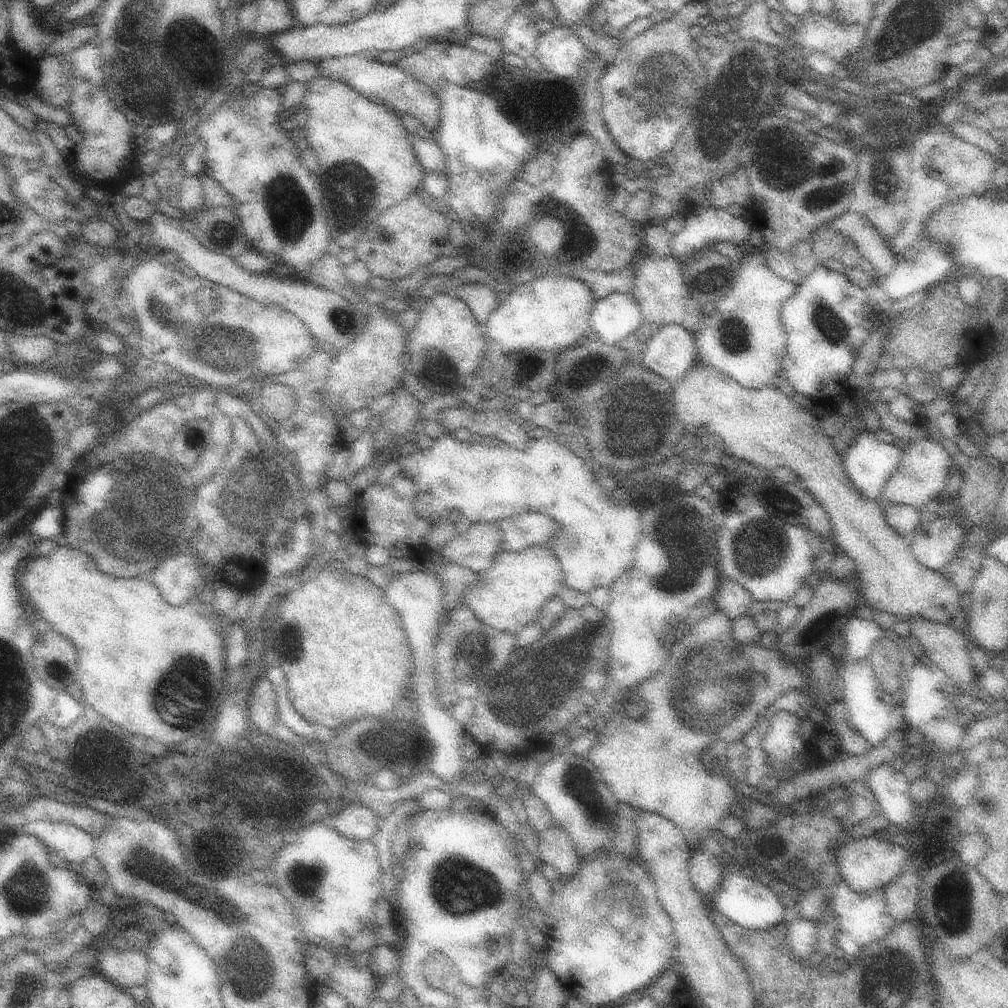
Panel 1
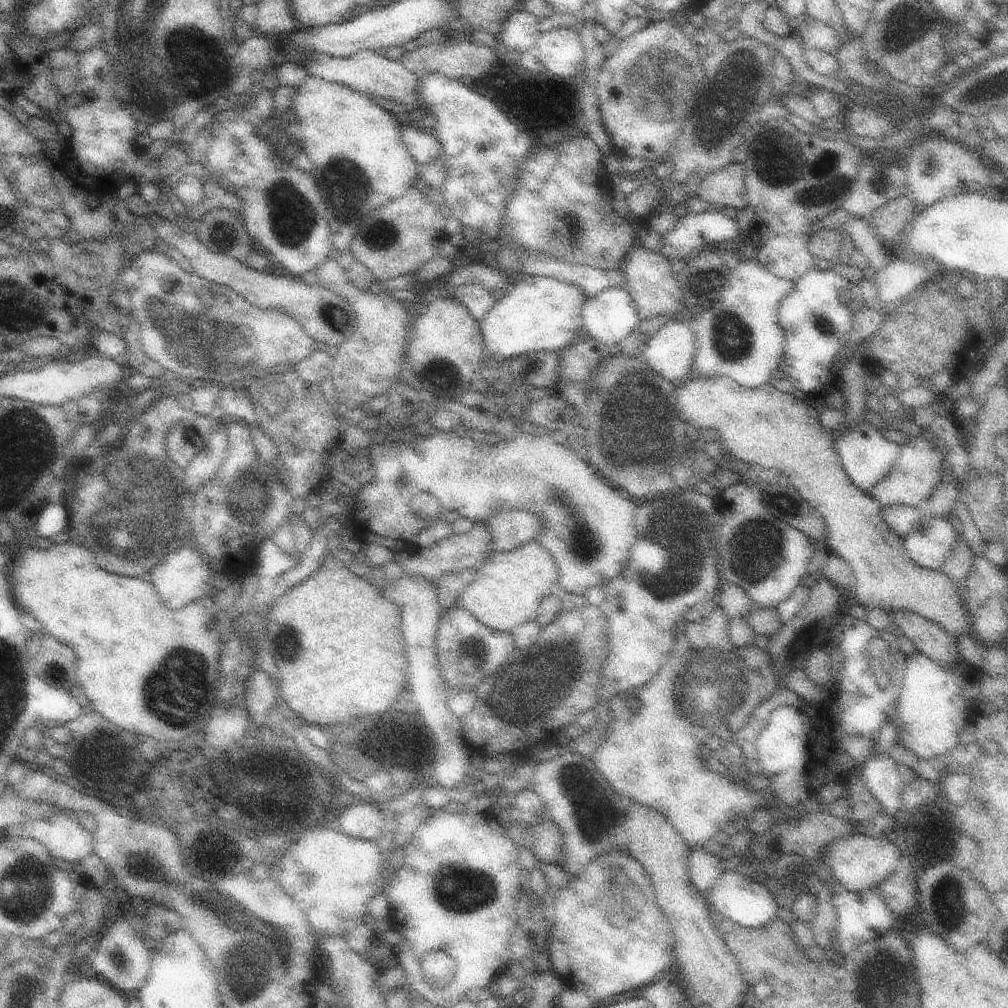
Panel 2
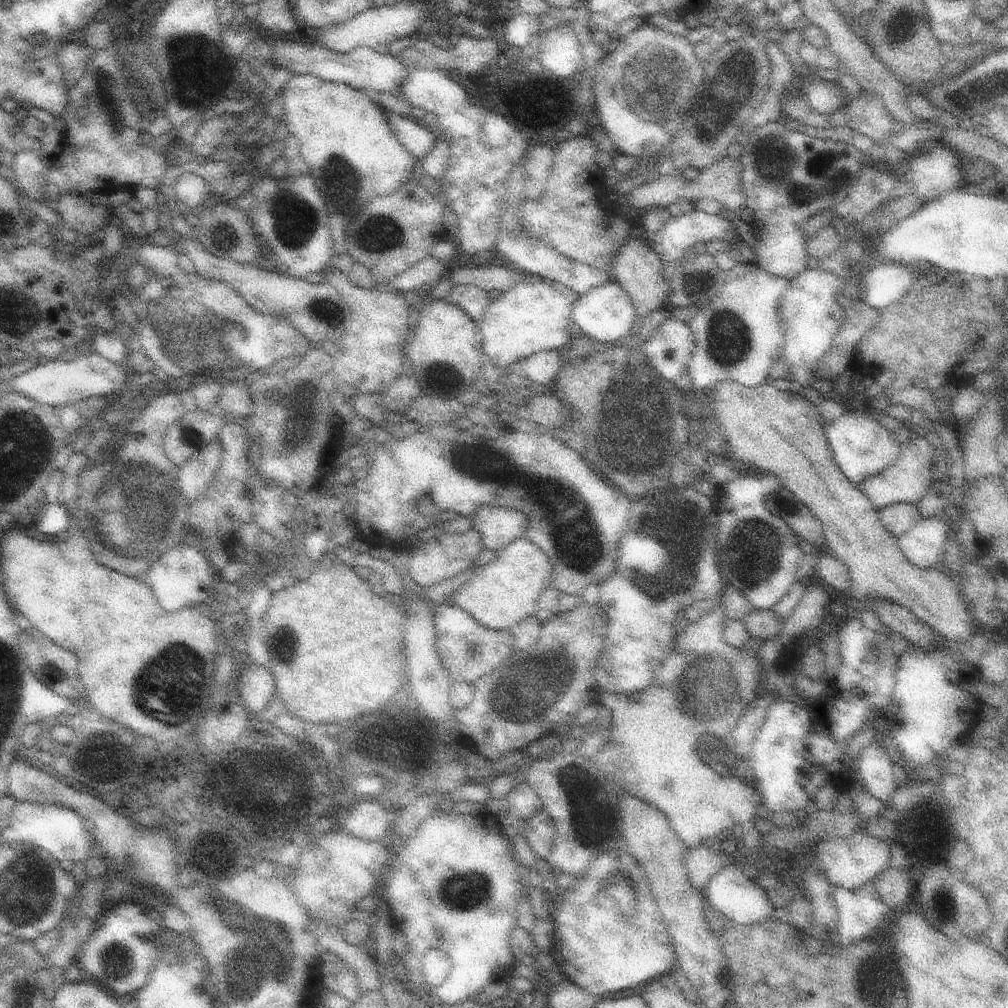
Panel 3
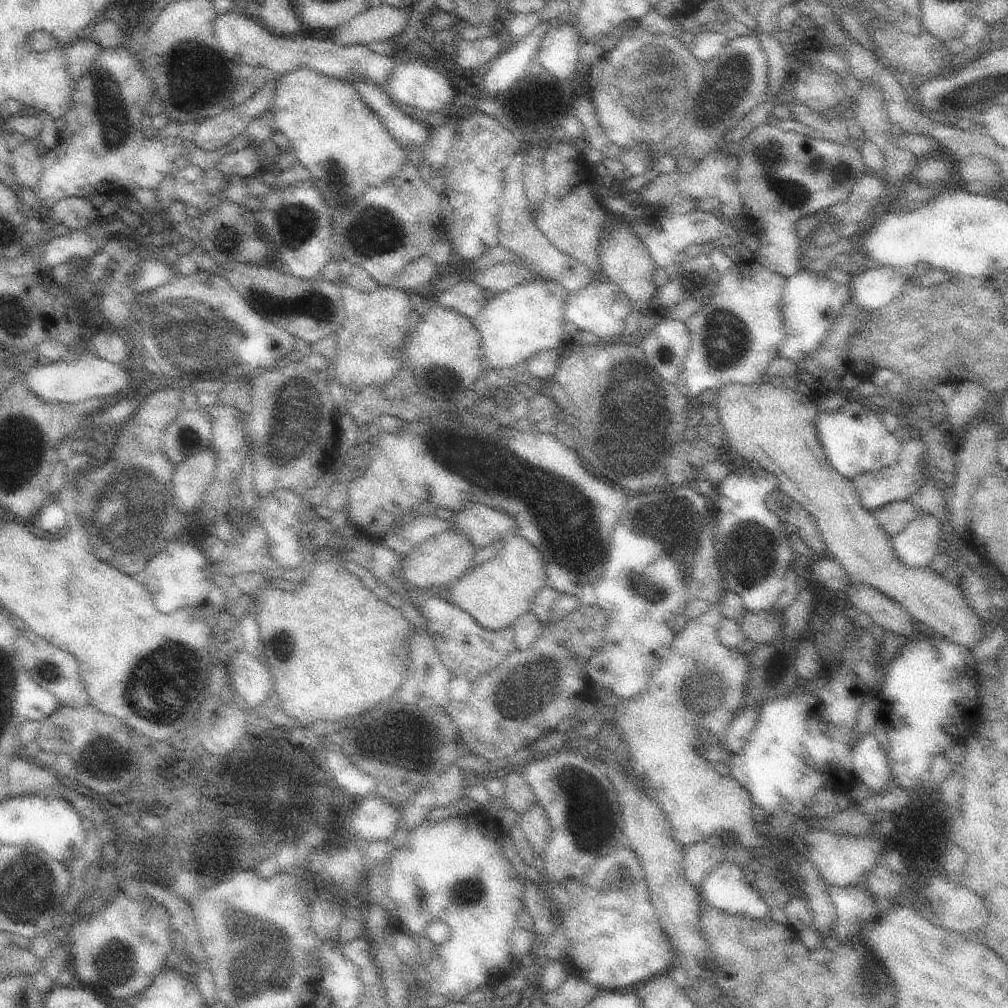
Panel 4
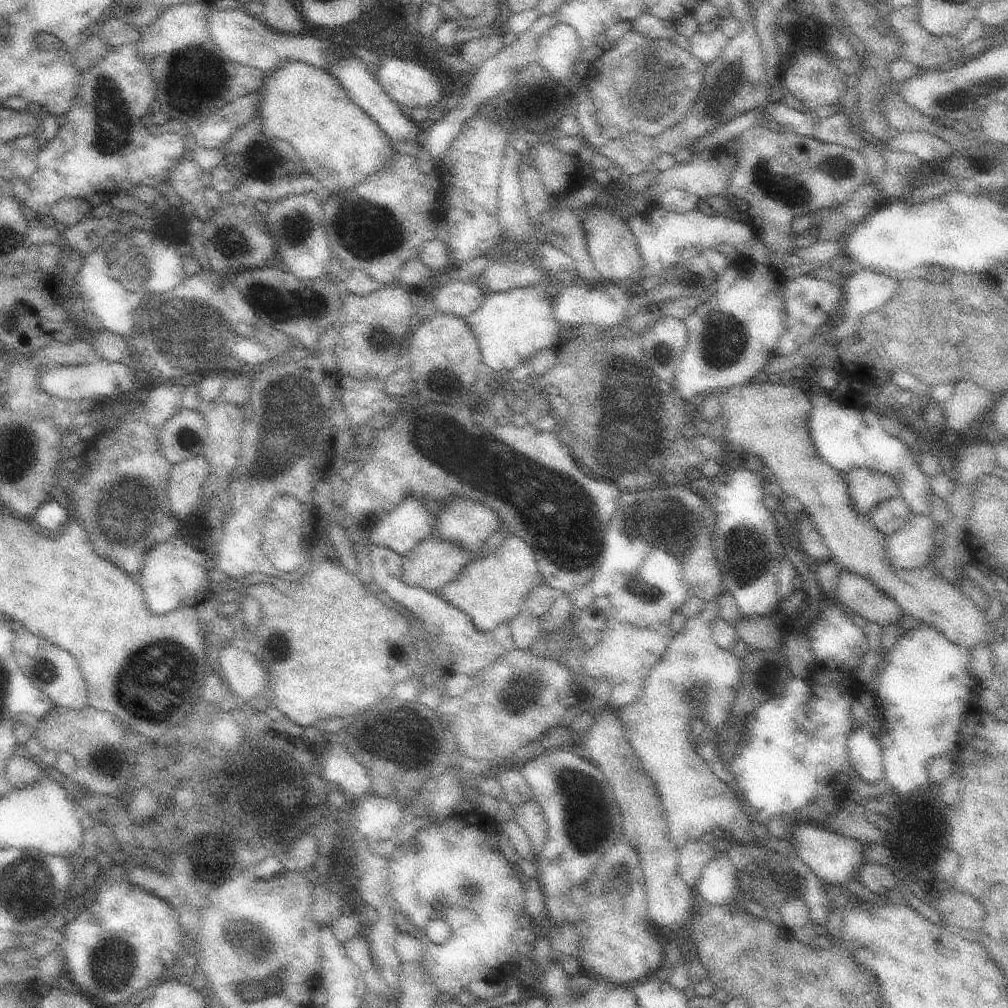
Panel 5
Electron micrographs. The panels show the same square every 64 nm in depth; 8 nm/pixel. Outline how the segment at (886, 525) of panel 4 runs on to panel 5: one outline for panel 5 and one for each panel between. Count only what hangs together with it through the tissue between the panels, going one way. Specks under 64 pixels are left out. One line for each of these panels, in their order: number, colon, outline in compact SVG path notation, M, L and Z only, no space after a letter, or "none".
5: M901 496L897 498L891 498L891 500L885 500L881 502L873 514L871 514L871 520L873 524L877 526L877 530L881 534L885 534L887 538L893 536L897 530L901 530L907 520L911 520L915 514L913 510L909 508L909 504L905 504L905 500Z

